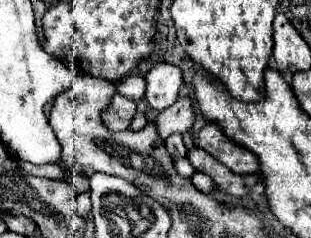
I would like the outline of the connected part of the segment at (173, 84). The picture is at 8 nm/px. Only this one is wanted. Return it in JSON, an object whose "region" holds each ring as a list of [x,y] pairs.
{"region":[[[158,63],[146,75],[144,99],[150,109],[162,111],[176,103],[182,85],[182,71],[170,63]]]}

